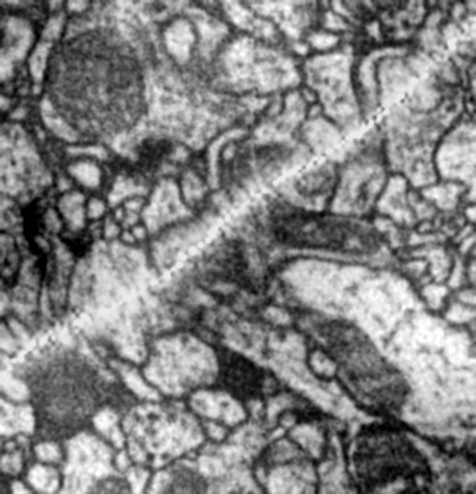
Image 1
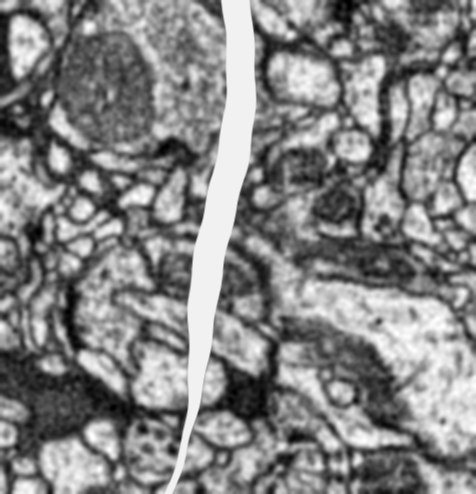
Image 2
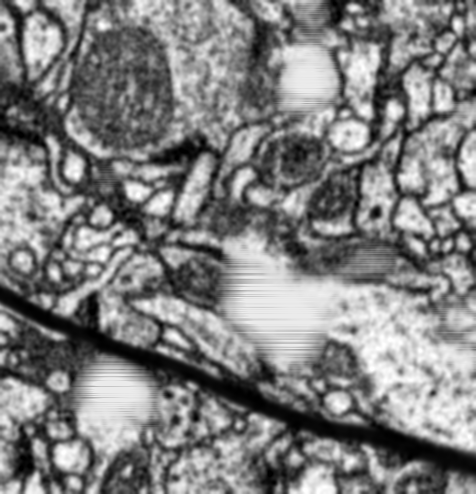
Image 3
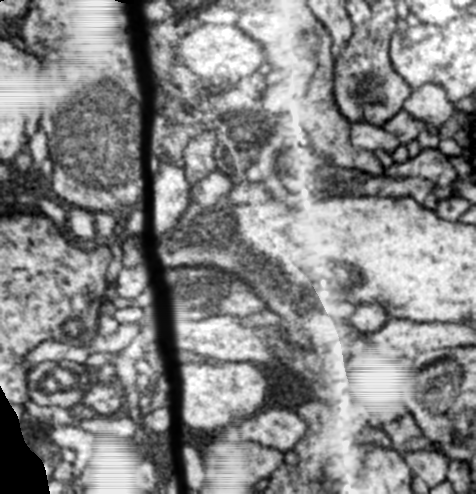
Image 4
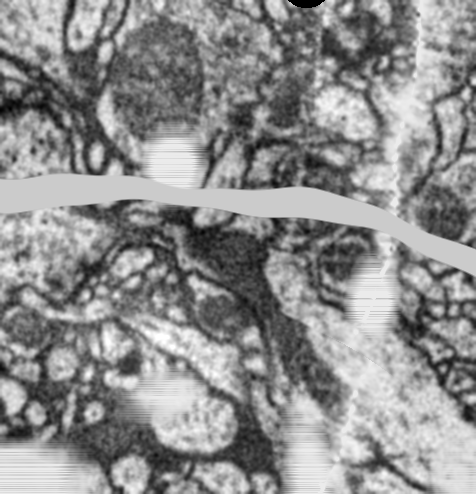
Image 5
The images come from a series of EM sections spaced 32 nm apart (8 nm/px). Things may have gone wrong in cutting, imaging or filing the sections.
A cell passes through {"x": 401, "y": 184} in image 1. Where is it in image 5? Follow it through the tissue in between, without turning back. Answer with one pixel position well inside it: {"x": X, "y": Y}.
{"x": 420, "y": 278}

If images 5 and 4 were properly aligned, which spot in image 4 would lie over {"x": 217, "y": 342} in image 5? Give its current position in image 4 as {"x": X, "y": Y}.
{"x": 196, "y": 323}

